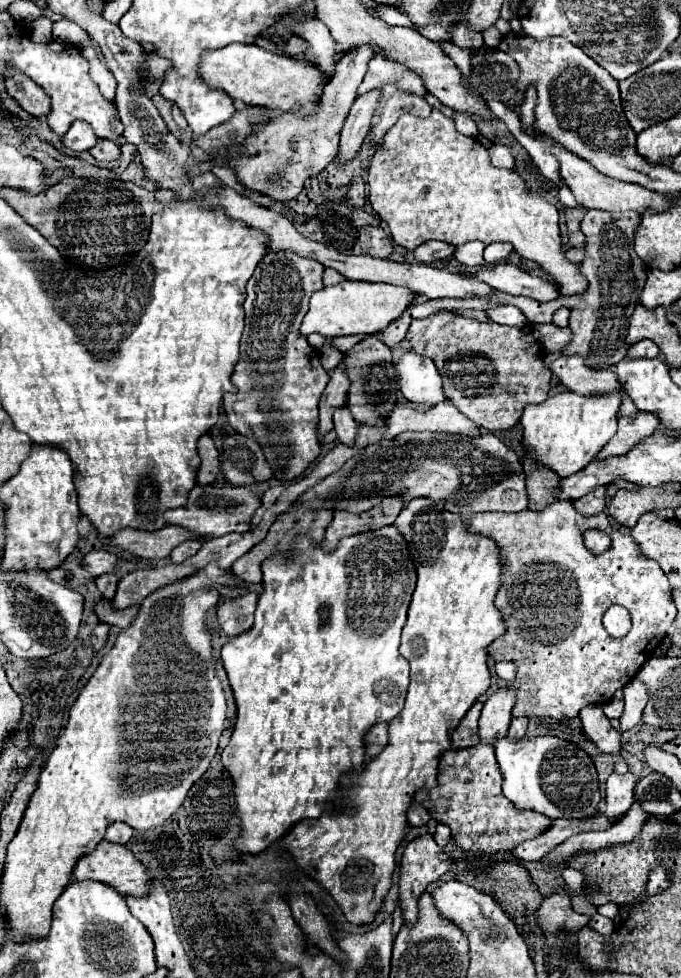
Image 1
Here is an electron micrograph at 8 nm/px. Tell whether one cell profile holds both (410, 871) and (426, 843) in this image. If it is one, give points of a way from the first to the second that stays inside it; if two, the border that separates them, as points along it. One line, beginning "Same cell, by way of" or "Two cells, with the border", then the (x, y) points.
Same cell, by way of (424, 873), (425, 856)

